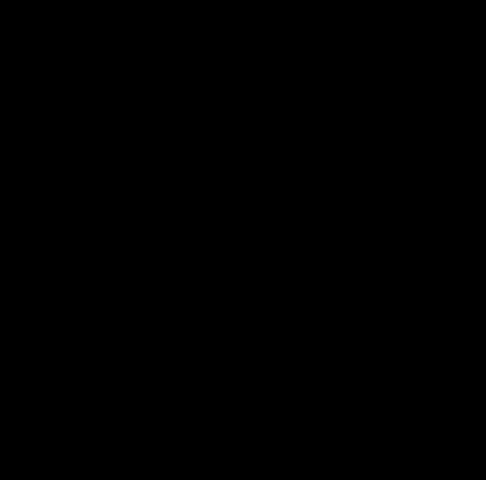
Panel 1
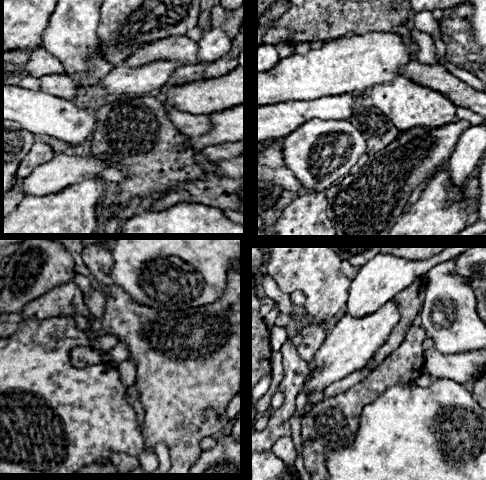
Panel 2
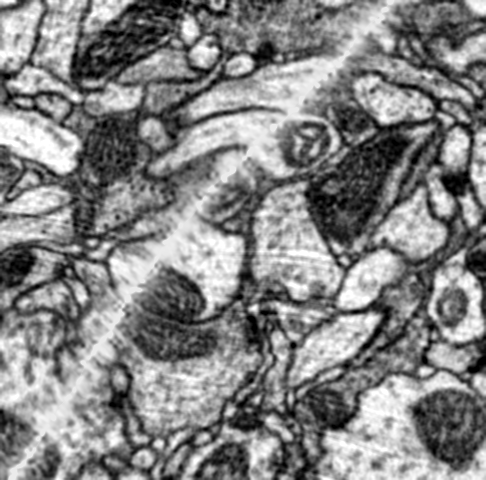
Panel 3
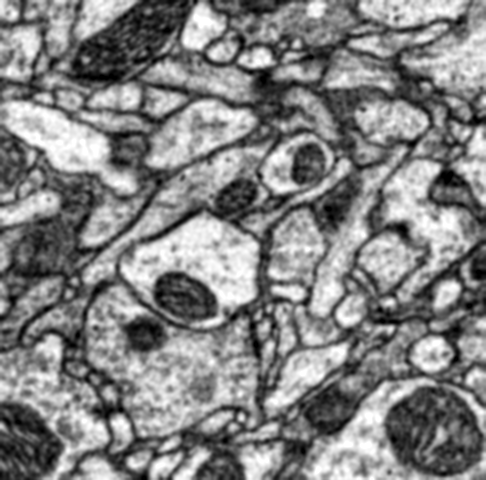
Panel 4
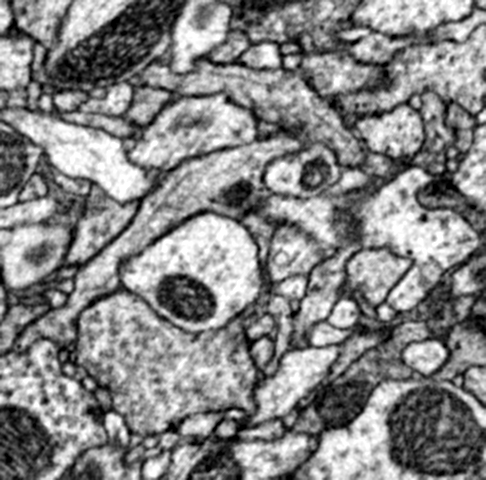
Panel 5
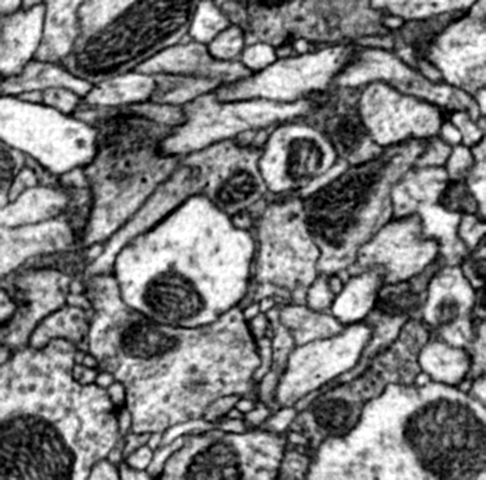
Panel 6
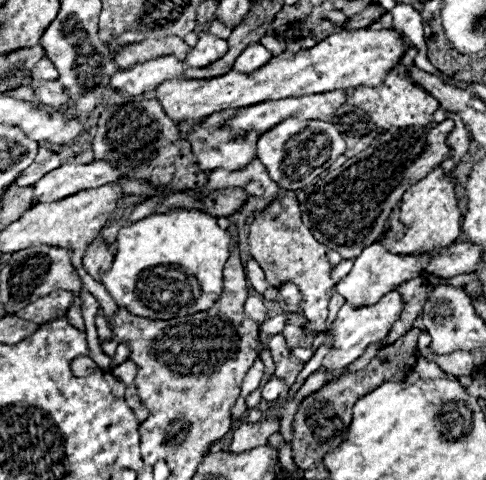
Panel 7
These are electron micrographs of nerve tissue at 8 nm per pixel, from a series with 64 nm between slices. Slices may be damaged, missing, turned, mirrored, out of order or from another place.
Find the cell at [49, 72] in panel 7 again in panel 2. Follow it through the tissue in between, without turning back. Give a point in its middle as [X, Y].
[43, 63]

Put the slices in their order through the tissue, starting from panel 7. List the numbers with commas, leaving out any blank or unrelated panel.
7, 2, 3, 6, 4, 5

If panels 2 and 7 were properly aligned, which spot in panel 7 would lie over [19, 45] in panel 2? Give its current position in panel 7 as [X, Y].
[18, 52]

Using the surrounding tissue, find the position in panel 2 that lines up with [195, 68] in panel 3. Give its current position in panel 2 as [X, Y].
[211, 59]

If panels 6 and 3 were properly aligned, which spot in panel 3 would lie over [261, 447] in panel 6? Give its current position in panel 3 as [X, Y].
[265, 441]

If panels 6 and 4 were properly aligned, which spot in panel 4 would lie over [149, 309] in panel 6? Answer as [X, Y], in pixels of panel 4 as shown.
[155, 304]

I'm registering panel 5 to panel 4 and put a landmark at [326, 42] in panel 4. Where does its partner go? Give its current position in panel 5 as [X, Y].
[333, 42]

